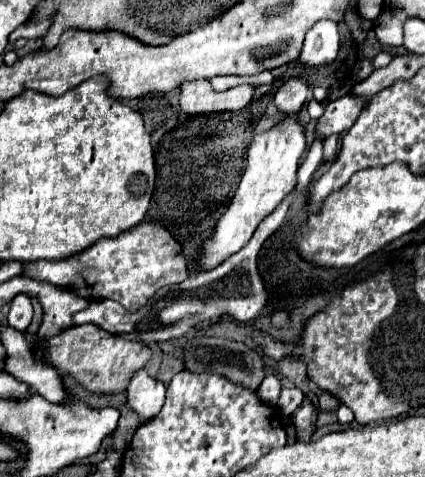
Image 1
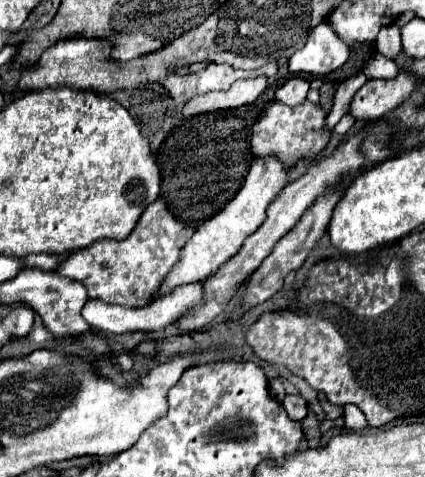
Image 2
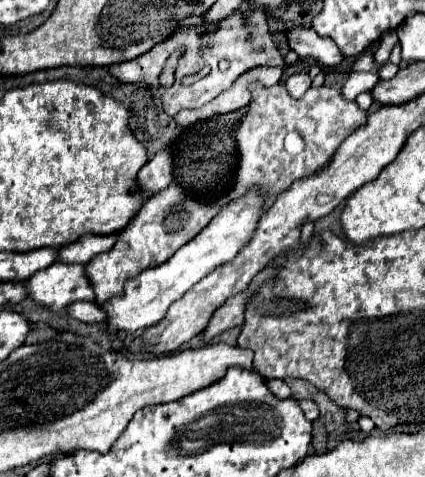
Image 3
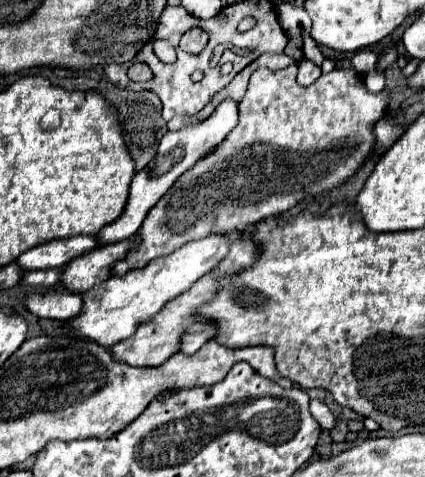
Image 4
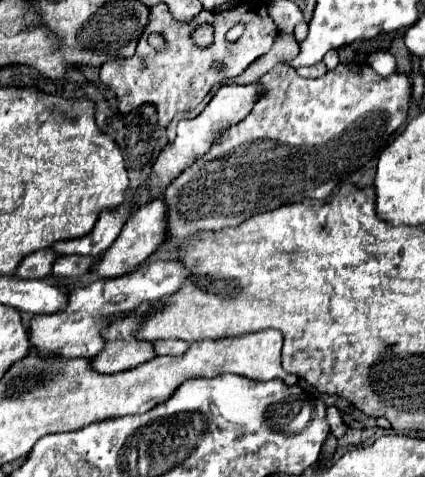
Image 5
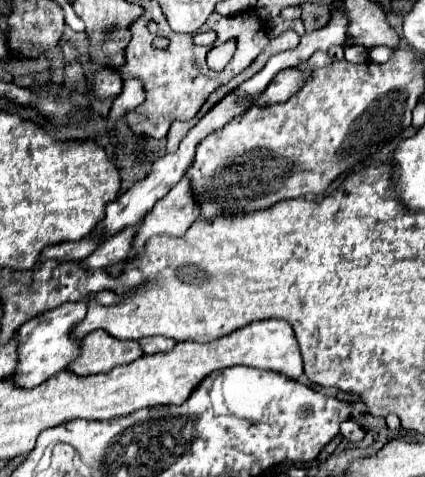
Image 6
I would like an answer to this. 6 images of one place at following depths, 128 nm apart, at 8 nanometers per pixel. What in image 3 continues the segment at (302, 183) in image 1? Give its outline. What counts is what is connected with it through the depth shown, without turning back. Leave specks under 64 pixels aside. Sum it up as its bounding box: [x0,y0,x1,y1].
[344,70,380,100]

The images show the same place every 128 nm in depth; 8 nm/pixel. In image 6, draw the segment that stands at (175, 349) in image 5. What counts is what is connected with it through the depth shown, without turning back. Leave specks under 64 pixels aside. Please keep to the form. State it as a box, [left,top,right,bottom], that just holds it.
[138,336,176,354]

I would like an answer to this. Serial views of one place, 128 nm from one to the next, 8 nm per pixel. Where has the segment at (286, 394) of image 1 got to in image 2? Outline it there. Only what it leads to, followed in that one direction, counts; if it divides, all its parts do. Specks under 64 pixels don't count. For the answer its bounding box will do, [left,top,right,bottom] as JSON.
[282,396,308,420]

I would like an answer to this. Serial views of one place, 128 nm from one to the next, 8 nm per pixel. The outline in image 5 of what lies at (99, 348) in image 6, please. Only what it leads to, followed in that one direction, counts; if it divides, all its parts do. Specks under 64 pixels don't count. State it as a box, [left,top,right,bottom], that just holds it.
[90,312,156,374]

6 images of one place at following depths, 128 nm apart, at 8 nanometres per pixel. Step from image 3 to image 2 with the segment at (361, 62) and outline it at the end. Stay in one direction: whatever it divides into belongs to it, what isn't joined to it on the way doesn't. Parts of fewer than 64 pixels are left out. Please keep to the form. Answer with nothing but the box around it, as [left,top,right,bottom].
[364,54,398,80]

